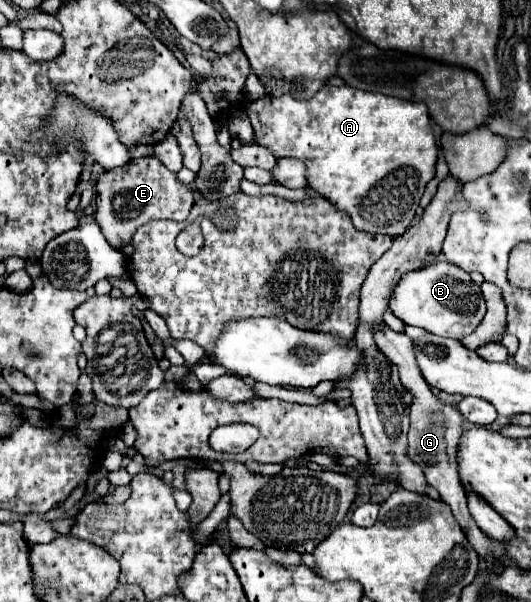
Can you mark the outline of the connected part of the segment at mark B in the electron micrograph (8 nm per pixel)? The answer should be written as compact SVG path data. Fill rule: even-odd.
M435 261L417 273L407 273L401 277L397 289L393 289L389 311L405 325L421 327L439 337L463 339L471 335L483 321L485 299L481 295L481 287L471 281L467 271L447 261Z

